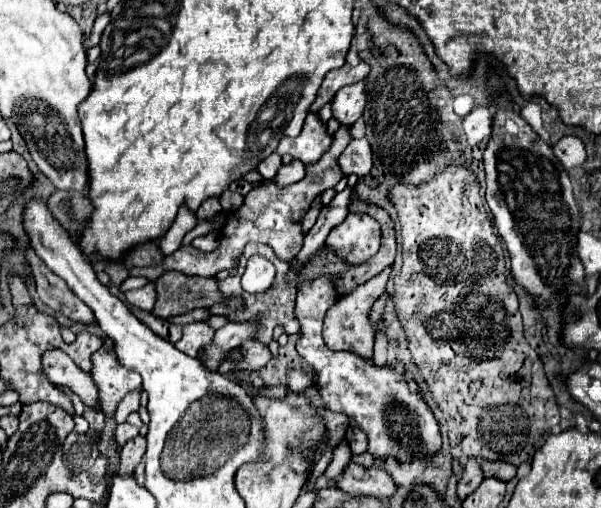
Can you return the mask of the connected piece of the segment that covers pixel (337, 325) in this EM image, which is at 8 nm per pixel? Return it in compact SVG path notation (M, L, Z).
M386 268L382 274L374 276L372 280L368 280L364 286L356 286L350 294L342 296L328 312L324 318L324 330L322 330L322 338L324 344L330 350L348 350L354 352L362 358L372 358L372 346L374 346L374 326L368 322L368 310L372 308L372 304L384 294L388 276L390 276L392 268Z

